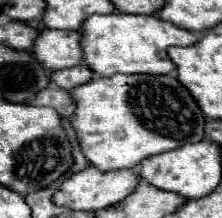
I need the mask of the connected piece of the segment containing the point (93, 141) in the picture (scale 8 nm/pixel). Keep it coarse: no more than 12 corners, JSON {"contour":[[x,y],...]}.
{"contour":[[174,75],[72,89],[72,125],[100,171],[204,139]]}

